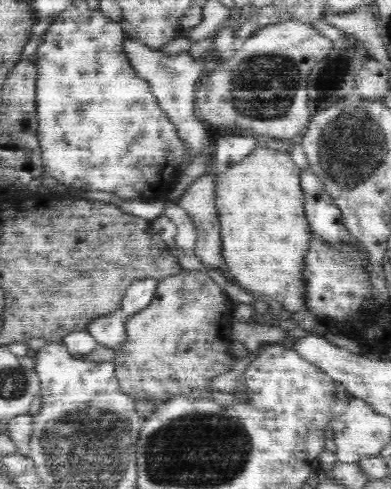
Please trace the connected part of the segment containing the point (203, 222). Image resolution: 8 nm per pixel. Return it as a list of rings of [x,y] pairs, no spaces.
[[[210,168],[188,186],[178,203],[186,211],[196,229],[195,255],[206,267],[224,271],[226,261],[222,256],[221,227],[215,189],[215,170]]]

